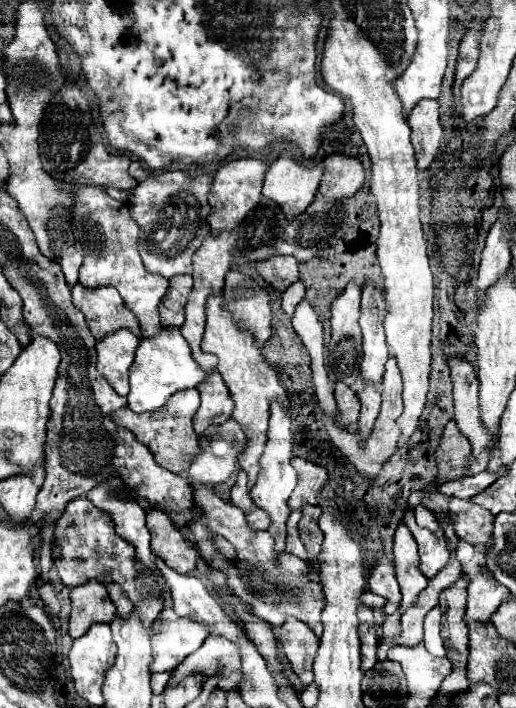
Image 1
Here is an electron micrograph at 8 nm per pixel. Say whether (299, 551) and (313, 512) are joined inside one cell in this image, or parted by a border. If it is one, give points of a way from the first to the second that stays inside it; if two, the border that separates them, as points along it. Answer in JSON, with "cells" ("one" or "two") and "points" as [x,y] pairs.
{"cells":"two","points":[[301,510],[302,518],[299,522],[299,534],[302,543],[305,545],[305,548],[309,552]]}

